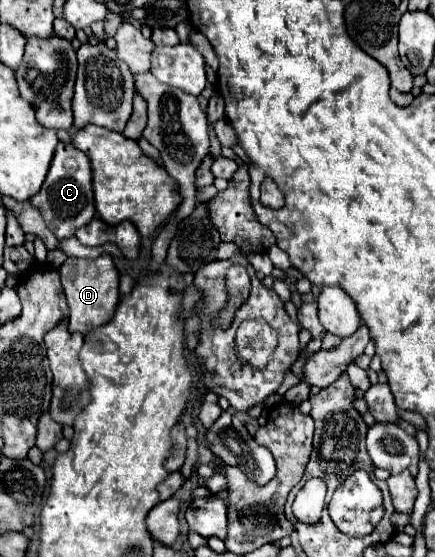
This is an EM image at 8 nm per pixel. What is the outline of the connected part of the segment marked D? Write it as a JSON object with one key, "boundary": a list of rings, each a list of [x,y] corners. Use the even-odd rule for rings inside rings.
{"boundary":[[[102,255],[98,259],[74,259],[68,257],[60,267],[60,279],[64,287],[64,295],[70,309],[70,331],[86,335],[90,329],[108,323],[118,307],[118,271],[110,259],[110,255]]]}

